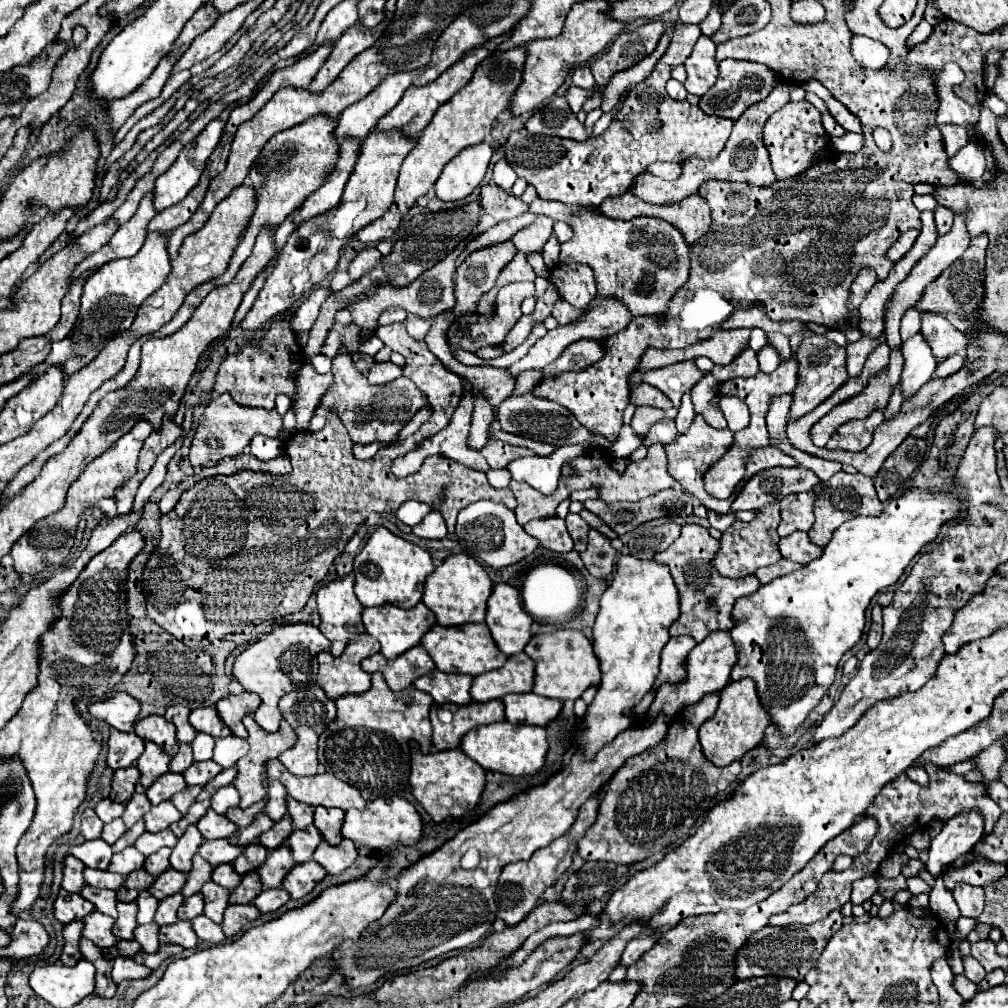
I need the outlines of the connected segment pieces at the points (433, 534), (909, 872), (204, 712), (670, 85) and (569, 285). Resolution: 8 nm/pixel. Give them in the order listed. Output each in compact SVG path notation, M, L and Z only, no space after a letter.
M432 510L418 526L412 528L416 536L420 538L444 538L448 536L448 530L446 530L446 520L442 518L440 512Z
M910 859L902 867L902 875L906 878L917 876L921 869L925 869L925 864L918 859Z
M214 706L192 710L190 712L190 724L194 726L196 732L204 732L204 734L210 734L214 738L230 736L230 730L222 724L222 720L220 720L220 716L218 716Z
M670 79L666 84L666 91L671 98L675 100L685 100L688 93L684 88L684 85L677 80Z
M556 264L556 266L550 270L550 280L552 280L554 286L558 288L560 298L566 300L566 302L570 302L572 306L576 306L578 309L586 307L597 292L594 272L592 272L592 268L586 266L586 264Z

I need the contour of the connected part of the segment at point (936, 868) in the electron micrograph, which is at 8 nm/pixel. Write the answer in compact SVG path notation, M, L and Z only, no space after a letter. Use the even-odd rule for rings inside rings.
M978 810L952 816L930 844L926 870L932 876L938 876L942 870L948 868L948 862L954 862L958 856L972 850L974 844L982 838L982 832L984 816Z

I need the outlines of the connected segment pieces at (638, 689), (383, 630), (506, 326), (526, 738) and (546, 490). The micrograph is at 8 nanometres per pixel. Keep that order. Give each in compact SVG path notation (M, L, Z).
M620 556L616 574L600 598L600 612L592 628L594 654L602 672L598 692L588 704L580 728L560 734L560 742L580 750L586 760L594 760L604 744L630 728L624 710L634 708L652 690L660 672L660 652L670 640L668 628L672 620L678 618L676 592L674 580L664 564Z
M418 604L410 610L402 610L398 606L372 606L372 608L364 608L362 610L362 622L364 622L364 628L370 636L374 636L378 642L380 642L380 652L386 656L386 658L394 658L394 656L400 656L402 652L414 648L420 644L420 638L422 634L432 626L436 624L436 618L434 614L424 606L424 604Z
M514 282L514 284L506 284L500 288L498 296L496 296L496 304L494 304L494 314L468 314L468 316L460 316L454 320L454 324L448 330L448 342L450 348L462 348L466 352L476 352L484 346L500 346L504 342L504 338L508 336L508 332L512 330L512 326L516 324L516 320L522 316L520 312L520 304L526 296L534 294L534 284L532 282Z
M494 722L480 728L472 728L466 732L460 744L462 752L478 762L484 770L502 772L510 776L524 776L534 774L544 766L544 756L548 750L546 730L542 726L528 726L528 724L510 724L510 722Z
M586 444L560 446L550 456L518 458L518 460L512 460L506 468L512 474L512 480L526 482L532 488L540 490L542 494L550 494L558 486L562 464L566 464L574 456L580 456L582 452L586 452L586 448L588 448Z

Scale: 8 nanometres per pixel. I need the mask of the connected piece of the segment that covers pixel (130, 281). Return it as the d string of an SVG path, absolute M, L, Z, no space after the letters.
M158 232L146 236L146 242L136 256L112 260L112 262L104 264L102 268L98 268L94 274L90 274L90 280L86 280L86 284L84 284L80 314L72 328L74 334L66 336L60 342L54 342L48 358L42 364L34 366L30 370L30 374L40 376L48 368L58 366L58 368L62 368L62 372L66 376L72 376L74 372L78 372L80 368L90 364L100 354L100 350L104 348L108 338L112 340L116 334L130 328L138 306L154 290L158 290L160 284L164 284L168 272L170 272L170 262L168 262L168 252L166 252L166 236L158 234Z

